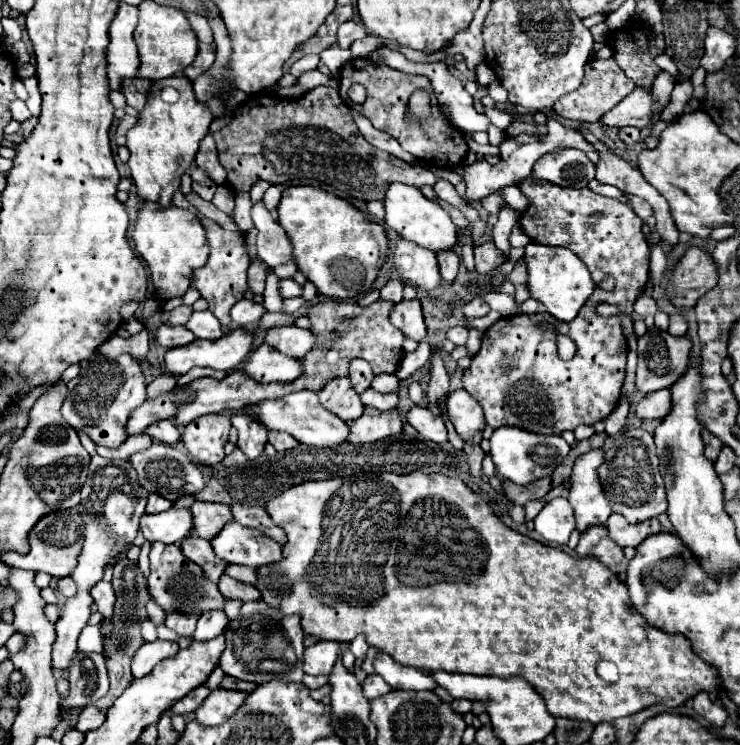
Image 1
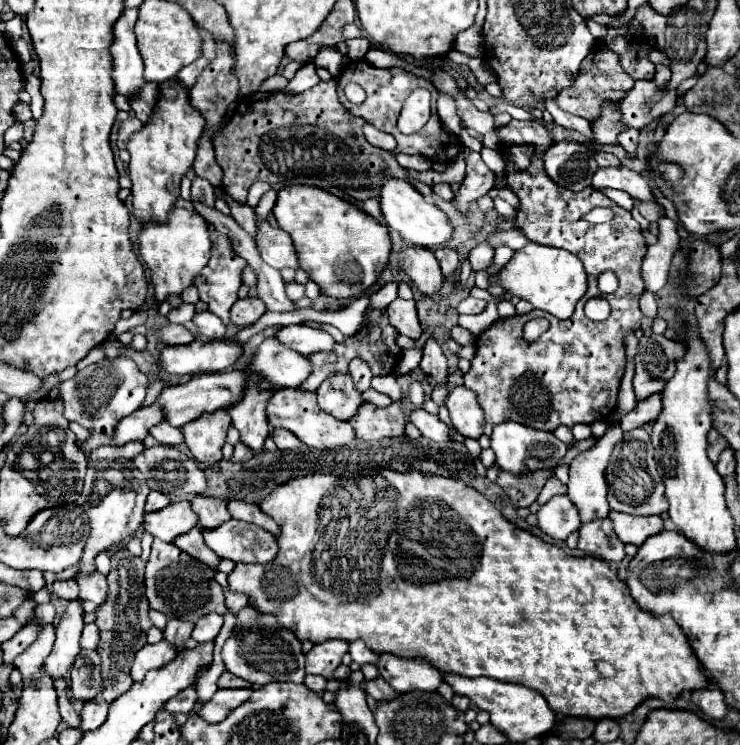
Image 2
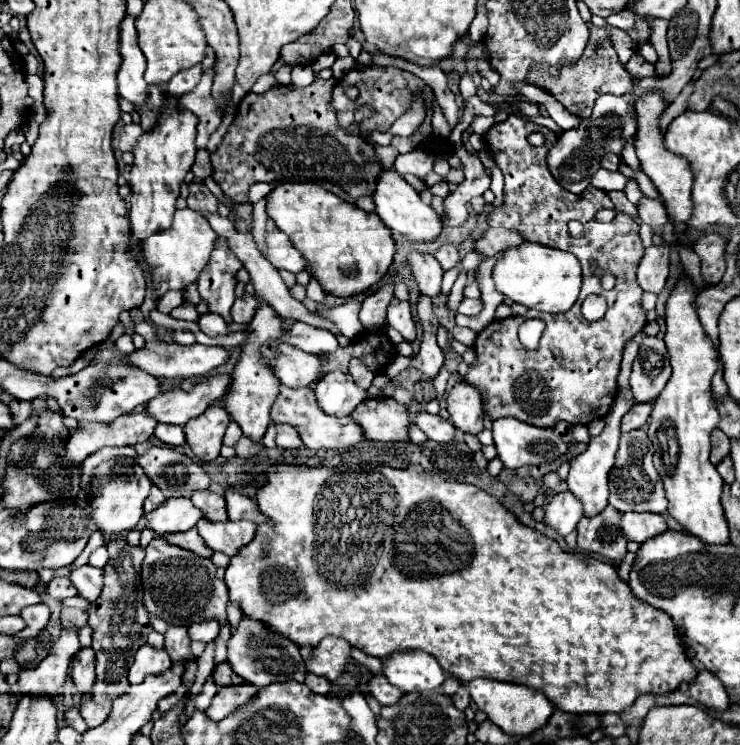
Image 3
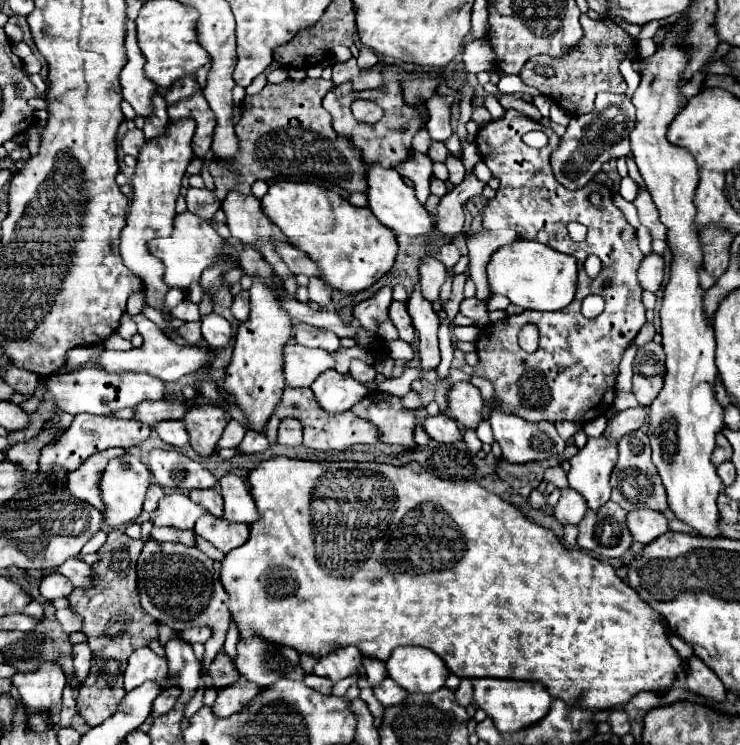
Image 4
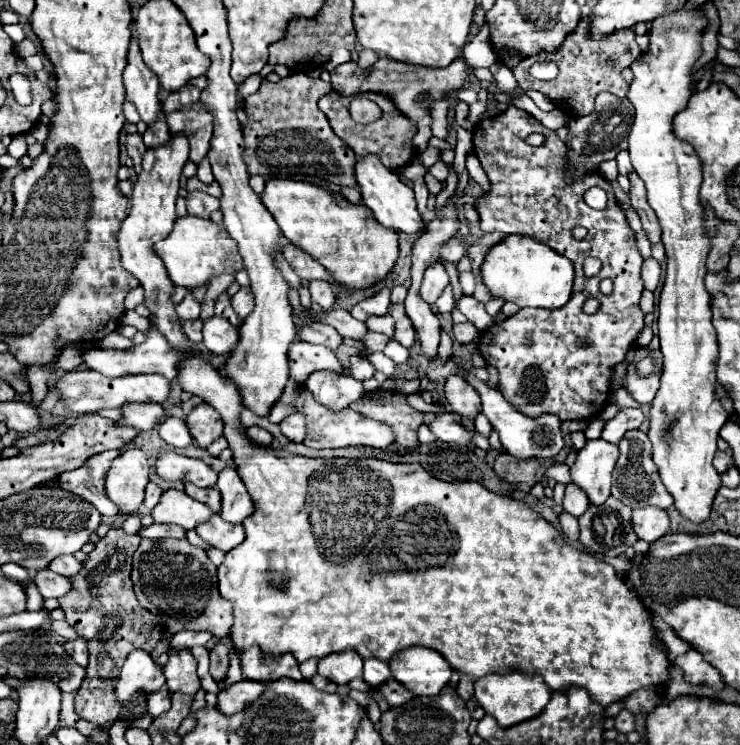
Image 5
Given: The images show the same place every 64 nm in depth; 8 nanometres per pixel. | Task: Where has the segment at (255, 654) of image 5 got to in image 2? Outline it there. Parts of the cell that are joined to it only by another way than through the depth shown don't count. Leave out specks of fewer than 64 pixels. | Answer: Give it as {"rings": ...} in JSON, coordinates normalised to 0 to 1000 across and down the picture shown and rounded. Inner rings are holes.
{"rings":[[[332,813],[319,830],[314,854],[300,870],[303,894],[343,921],[357,921],[365,915],[408,915],[411,913],[411,878],[405,862],[395,846],[381,843],[370,827],[351,824],[349,819]]]}

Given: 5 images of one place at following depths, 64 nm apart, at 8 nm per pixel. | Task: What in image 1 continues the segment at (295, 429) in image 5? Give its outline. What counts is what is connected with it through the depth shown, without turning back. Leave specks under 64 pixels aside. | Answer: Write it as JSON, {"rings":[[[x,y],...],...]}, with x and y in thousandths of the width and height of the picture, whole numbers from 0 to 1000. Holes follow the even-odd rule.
{"rings":[[[365,580],[365,583],[362,583],[362,593],[365,593],[376,607],[400,601],[400,596],[403,596],[389,580]]]}

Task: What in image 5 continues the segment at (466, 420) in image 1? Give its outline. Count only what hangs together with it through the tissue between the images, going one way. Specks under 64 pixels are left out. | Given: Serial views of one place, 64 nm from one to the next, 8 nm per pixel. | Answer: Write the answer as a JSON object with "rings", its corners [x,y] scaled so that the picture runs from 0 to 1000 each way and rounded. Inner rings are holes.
{"rings":[[[611,502],[600,513],[600,532],[608,542],[608,548],[624,558],[641,561],[651,545],[649,545],[649,532],[646,526],[619,502]]]}

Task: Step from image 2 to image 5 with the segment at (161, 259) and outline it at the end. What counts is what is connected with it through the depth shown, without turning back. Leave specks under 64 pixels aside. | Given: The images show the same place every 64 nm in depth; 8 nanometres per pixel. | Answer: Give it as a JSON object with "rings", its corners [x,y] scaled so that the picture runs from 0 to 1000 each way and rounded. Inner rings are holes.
{"rings":[[[265,290],[241,293],[230,317],[208,328],[208,338],[222,349],[230,376],[254,389],[278,384],[295,368],[319,368],[330,360],[319,322],[314,322],[297,301]]]}

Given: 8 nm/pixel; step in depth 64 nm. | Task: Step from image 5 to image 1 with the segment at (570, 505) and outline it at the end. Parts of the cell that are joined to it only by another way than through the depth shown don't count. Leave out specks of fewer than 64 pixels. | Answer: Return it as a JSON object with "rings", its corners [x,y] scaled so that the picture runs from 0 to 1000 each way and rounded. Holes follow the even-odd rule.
{"rings":[[[749,668],[722,695],[724,714],[743,730],[765,730],[778,709],[773,679],[765,668]]]}

